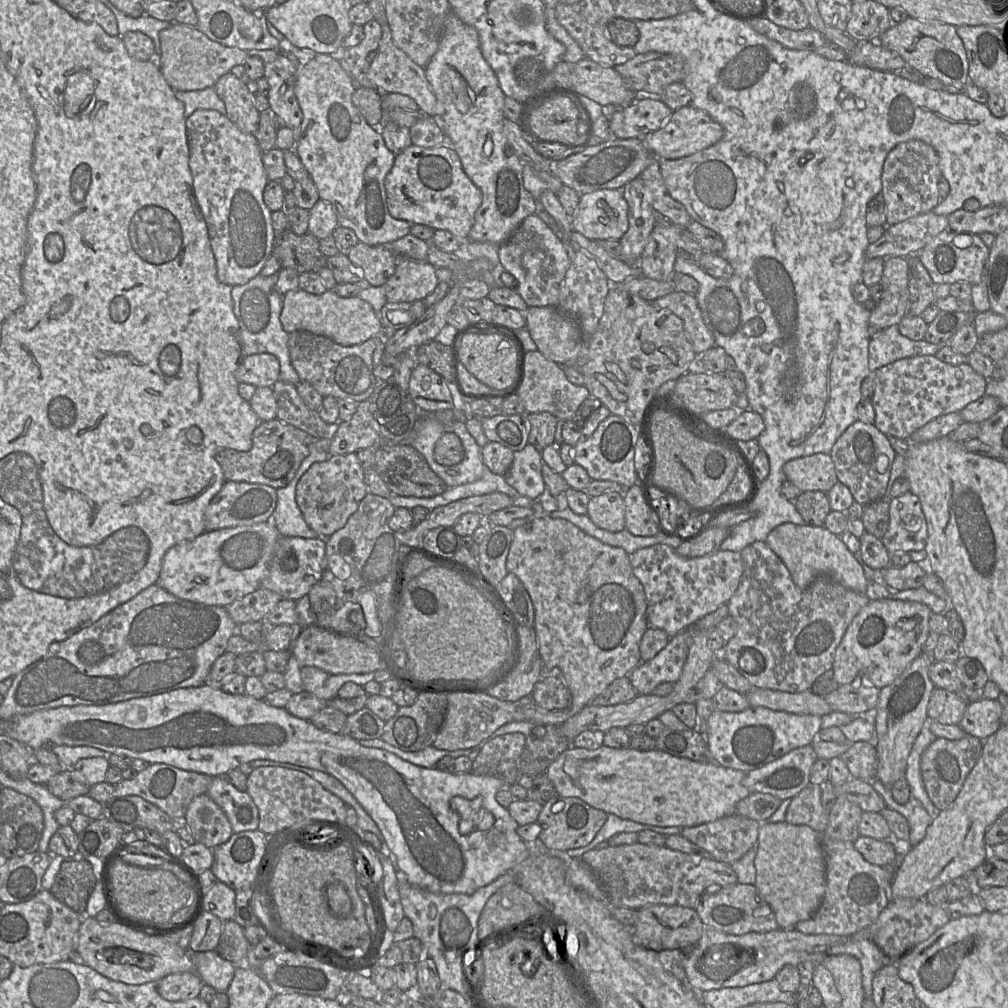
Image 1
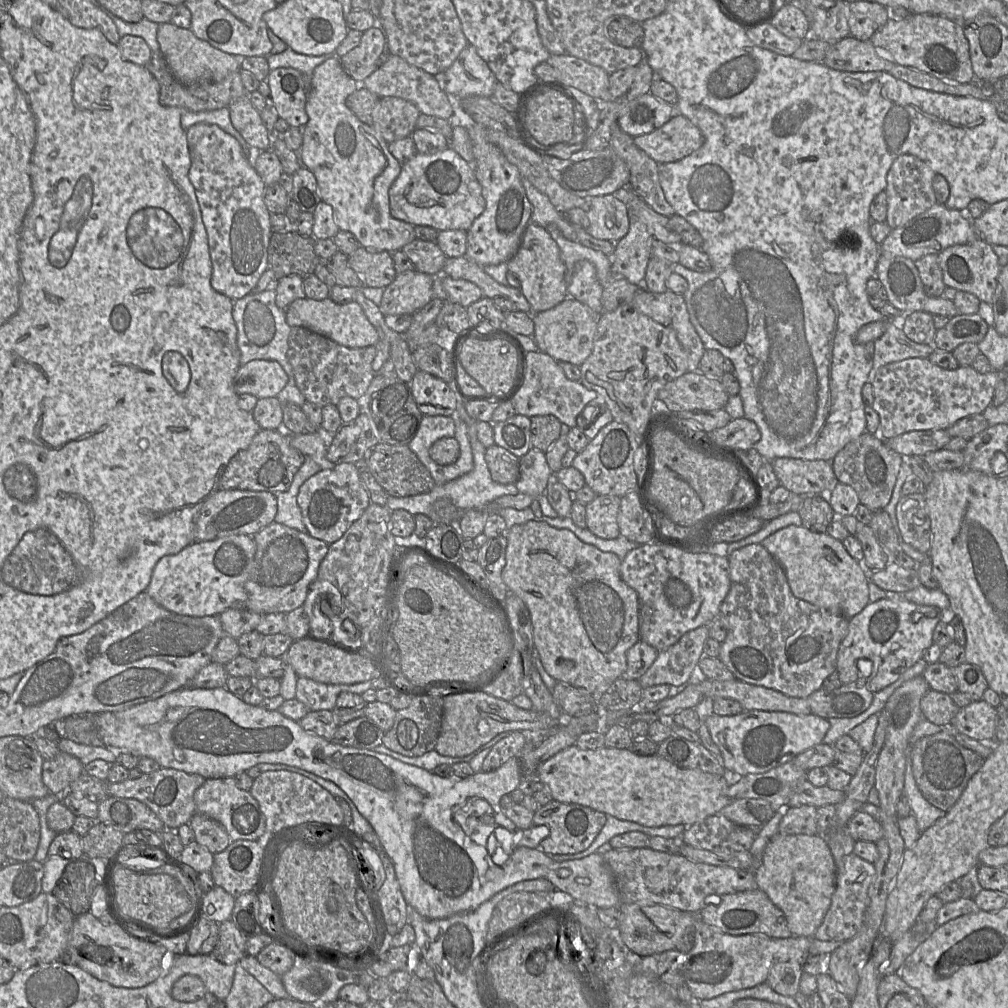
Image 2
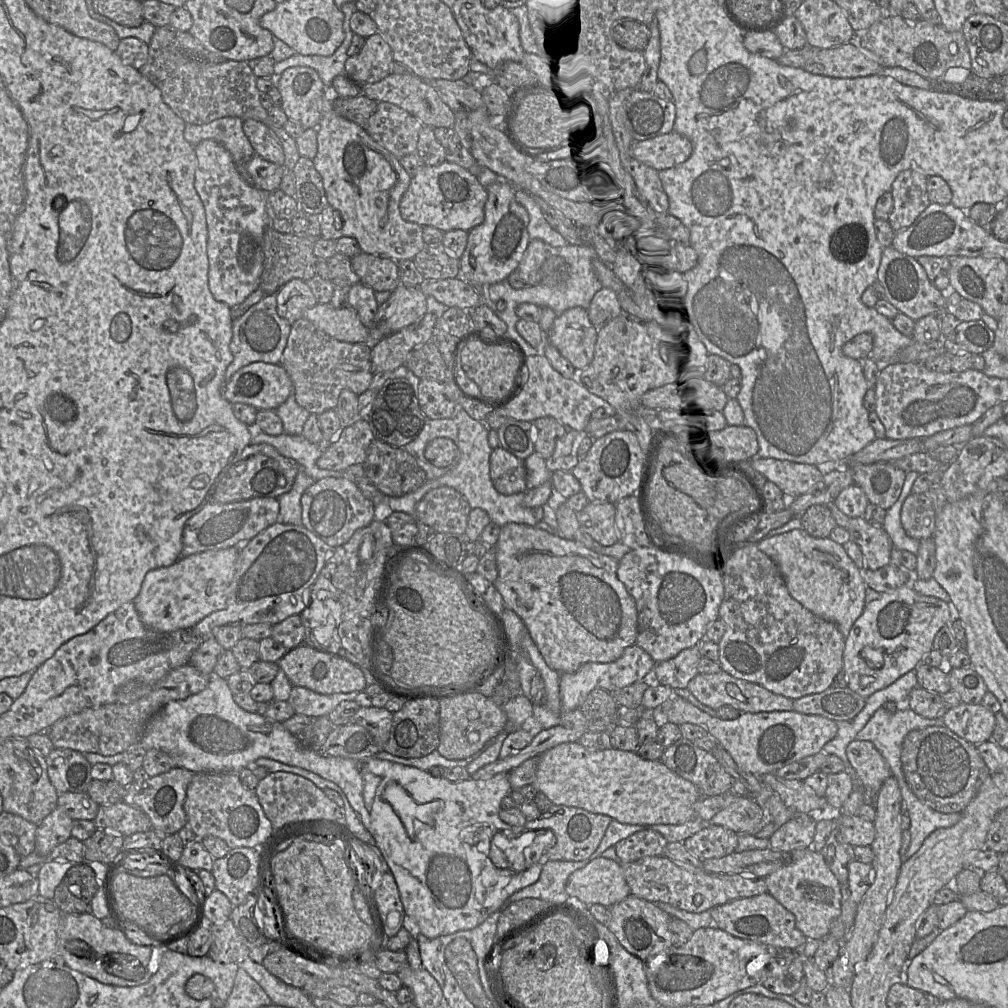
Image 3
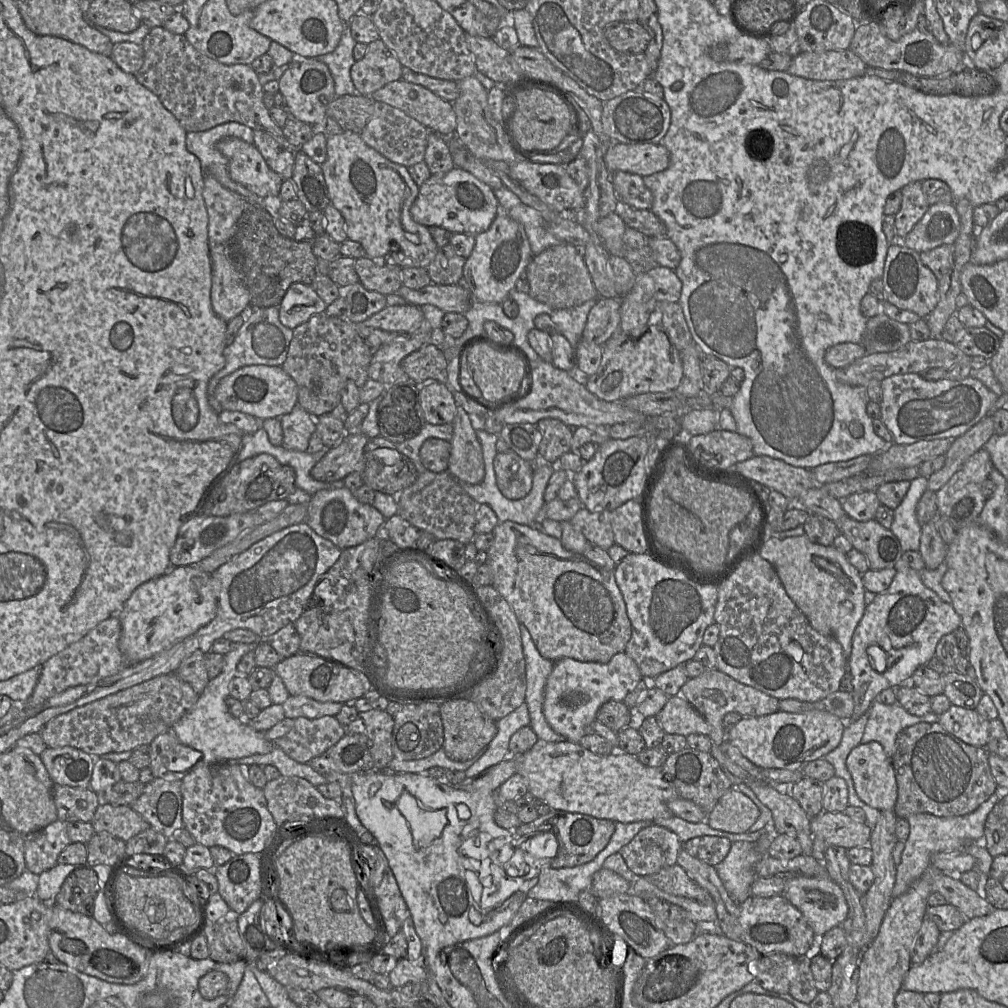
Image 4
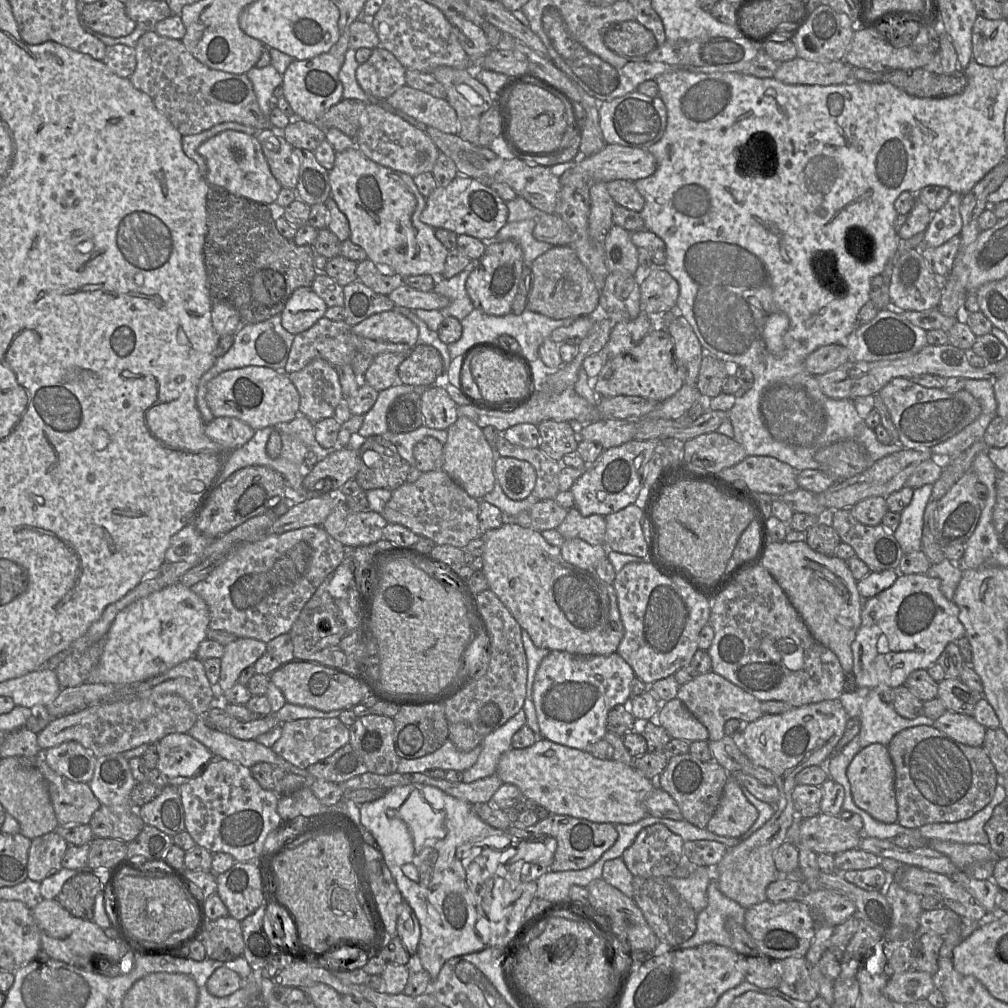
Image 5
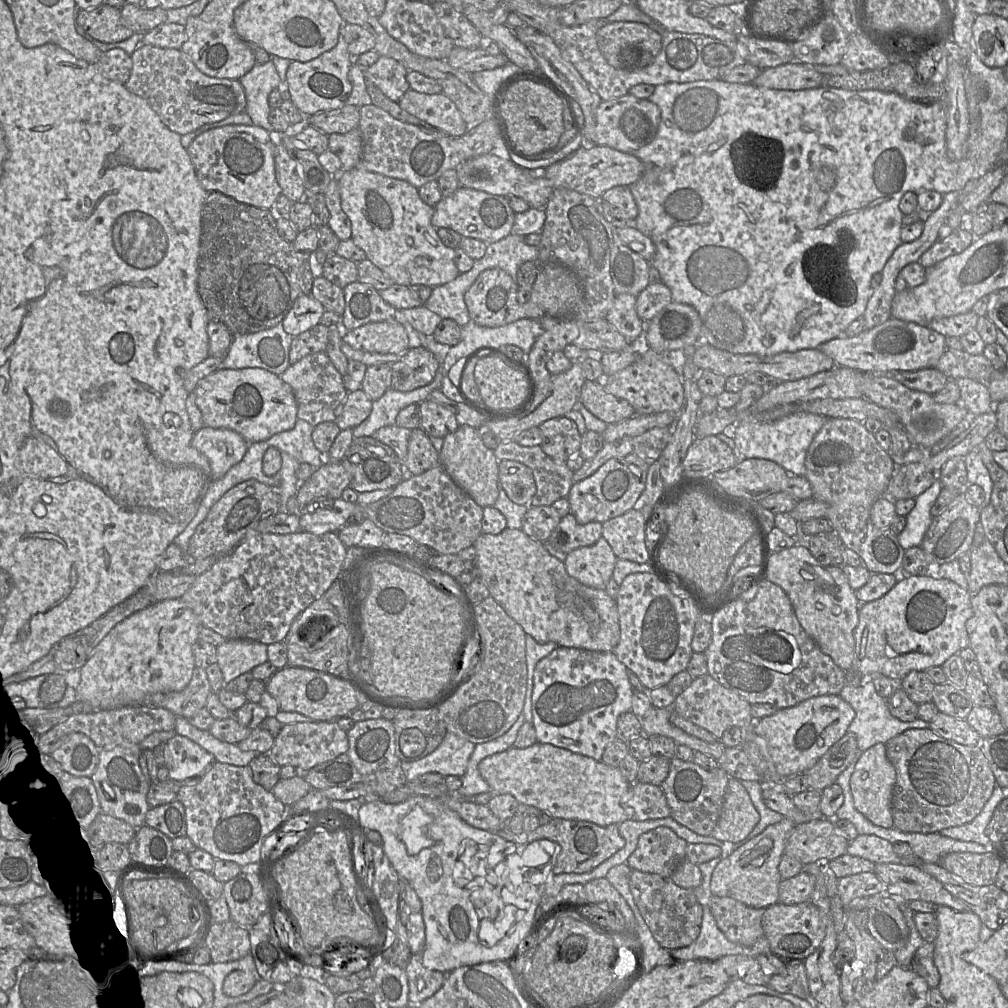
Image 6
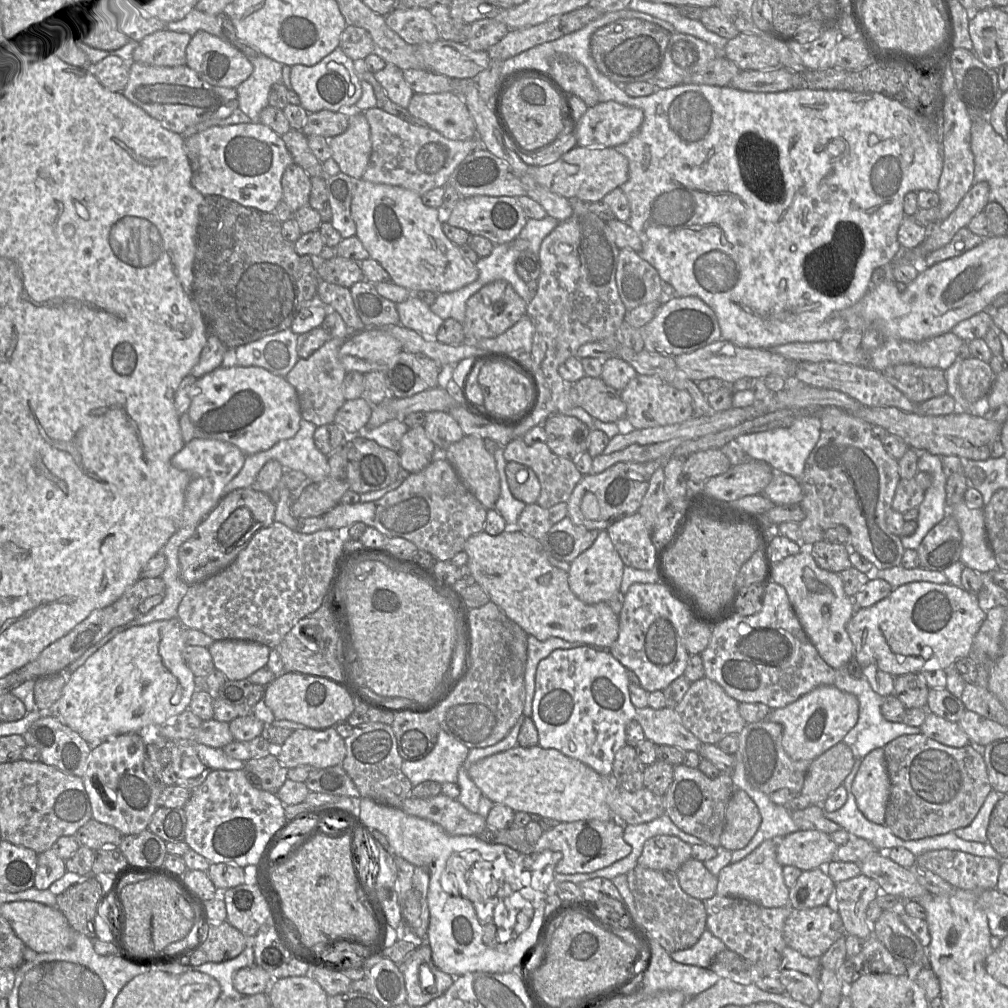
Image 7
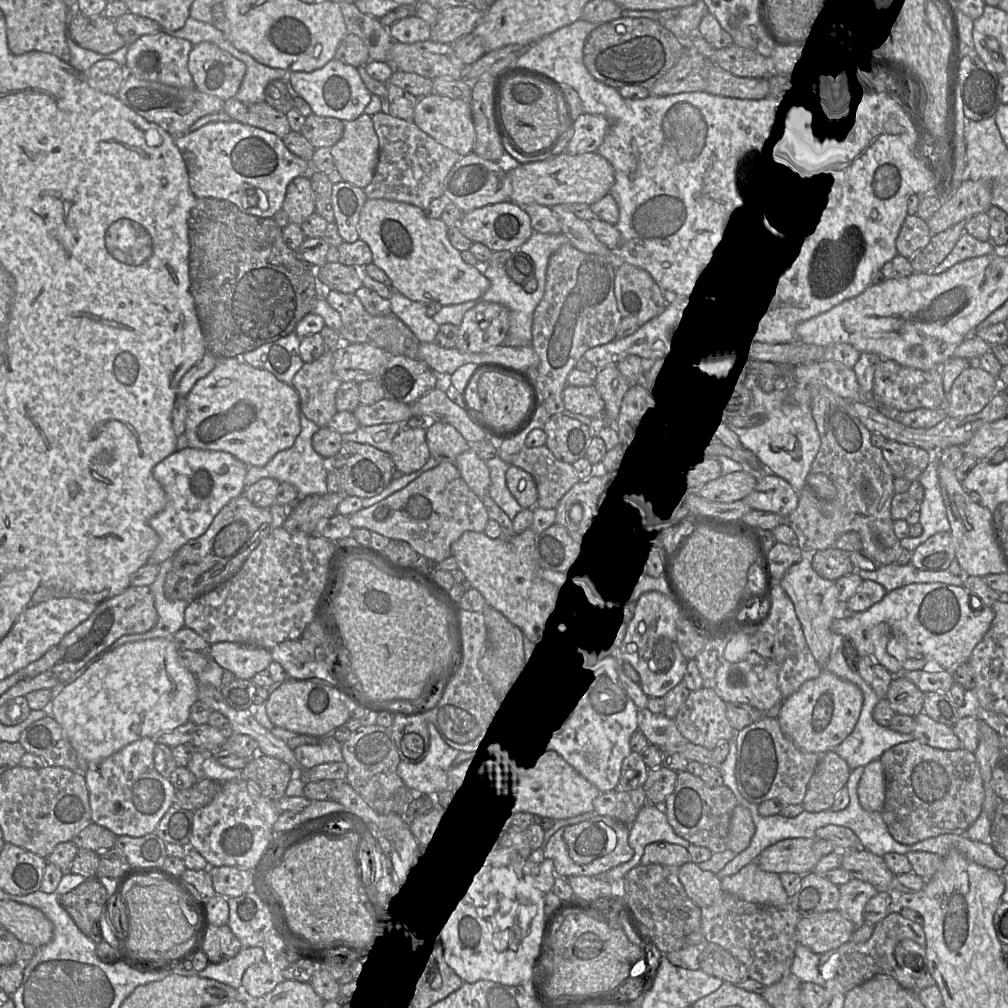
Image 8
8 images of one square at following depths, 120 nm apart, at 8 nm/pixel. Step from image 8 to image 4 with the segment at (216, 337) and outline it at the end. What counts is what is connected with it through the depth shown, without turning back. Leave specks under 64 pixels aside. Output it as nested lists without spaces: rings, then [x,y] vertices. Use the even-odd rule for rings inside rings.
[[[247,202],[230,245],[230,256],[249,291],[250,306],[254,308],[279,307],[292,284],[311,285],[317,275],[317,257],[312,252],[312,242],[296,241],[281,235],[274,222],[261,204]]]

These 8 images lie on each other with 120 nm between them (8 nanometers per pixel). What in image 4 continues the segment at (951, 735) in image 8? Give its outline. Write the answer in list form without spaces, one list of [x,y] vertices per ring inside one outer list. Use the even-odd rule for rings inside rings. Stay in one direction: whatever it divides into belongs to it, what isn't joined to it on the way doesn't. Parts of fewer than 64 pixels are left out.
[[[951,705],[939,716],[938,723],[946,731],[969,745],[979,748],[987,746],[990,721],[983,718],[976,709]]]

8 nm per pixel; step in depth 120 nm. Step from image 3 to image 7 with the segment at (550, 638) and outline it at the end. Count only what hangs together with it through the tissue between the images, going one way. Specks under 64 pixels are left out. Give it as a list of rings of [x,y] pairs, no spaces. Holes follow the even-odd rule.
[[[508,528],[497,536],[484,531],[470,536],[463,551],[468,556],[469,567],[475,582],[506,616],[517,623],[528,635],[539,641],[557,637],[569,642],[580,642],[586,646],[609,649],[618,638],[618,616],[607,602],[586,604],[579,600],[568,584],[568,573],[550,564],[540,540],[524,534],[516,528]]]

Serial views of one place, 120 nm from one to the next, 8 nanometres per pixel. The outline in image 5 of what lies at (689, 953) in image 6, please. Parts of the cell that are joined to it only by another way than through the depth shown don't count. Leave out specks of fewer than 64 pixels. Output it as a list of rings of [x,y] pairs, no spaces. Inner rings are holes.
[[[716,879],[708,886],[707,898],[707,906],[697,913],[696,932],[675,948],[694,948],[705,943],[732,948],[732,941],[726,930],[726,921],[734,919],[735,922],[744,924],[746,908],[726,897],[719,890]]]

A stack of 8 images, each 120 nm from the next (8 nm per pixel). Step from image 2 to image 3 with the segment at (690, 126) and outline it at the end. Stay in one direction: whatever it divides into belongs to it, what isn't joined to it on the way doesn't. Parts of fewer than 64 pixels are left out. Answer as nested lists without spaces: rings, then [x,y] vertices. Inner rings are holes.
[[[674,130],[646,140],[629,141],[629,156],[657,171],[685,162],[692,153],[691,141]]]

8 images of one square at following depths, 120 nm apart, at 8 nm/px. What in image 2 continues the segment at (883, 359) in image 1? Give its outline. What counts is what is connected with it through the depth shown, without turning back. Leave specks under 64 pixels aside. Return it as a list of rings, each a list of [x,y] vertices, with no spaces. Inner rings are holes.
[[[897,325],[892,333],[886,329],[884,334],[874,341],[874,356],[869,373],[873,384],[875,375],[882,366],[909,358],[928,358],[935,350],[932,344],[919,344],[909,339]]]

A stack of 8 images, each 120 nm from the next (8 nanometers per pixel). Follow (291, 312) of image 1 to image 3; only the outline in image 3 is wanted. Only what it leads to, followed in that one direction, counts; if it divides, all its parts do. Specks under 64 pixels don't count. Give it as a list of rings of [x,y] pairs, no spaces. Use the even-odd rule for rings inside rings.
[[[317,303],[303,317],[339,341],[366,343],[369,336],[369,328],[351,307],[335,308],[330,303]]]

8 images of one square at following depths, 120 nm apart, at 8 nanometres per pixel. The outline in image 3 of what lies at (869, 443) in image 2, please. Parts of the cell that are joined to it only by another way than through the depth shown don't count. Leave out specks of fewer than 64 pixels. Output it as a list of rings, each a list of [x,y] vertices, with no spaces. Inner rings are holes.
[[[890,462],[848,464],[853,485],[863,490],[870,504],[888,510],[899,498],[906,472]]]

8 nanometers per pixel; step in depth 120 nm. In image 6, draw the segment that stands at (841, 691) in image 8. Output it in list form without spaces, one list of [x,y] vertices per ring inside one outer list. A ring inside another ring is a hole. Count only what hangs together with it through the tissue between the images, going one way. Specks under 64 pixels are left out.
[[[822,695],[756,720],[753,732],[766,740],[778,773],[789,777],[812,768],[848,732],[854,717],[854,709],[840,695]]]

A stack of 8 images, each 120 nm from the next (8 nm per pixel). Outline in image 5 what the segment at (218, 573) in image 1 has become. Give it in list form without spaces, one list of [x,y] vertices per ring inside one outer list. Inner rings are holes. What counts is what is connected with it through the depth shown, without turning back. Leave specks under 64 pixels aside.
[[[179,582],[141,598],[115,617],[104,638],[100,660],[86,683],[129,685],[163,674],[196,655],[199,644],[207,638],[209,622],[206,602]]]

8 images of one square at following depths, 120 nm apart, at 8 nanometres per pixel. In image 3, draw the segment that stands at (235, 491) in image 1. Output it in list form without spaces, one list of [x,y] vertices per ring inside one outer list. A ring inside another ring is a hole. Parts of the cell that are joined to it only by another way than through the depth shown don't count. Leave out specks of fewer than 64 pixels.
[[[252,498],[231,503],[208,500],[202,509],[191,516],[184,525],[180,558],[208,550],[241,546],[268,526],[276,523],[279,510],[277,498]]]

